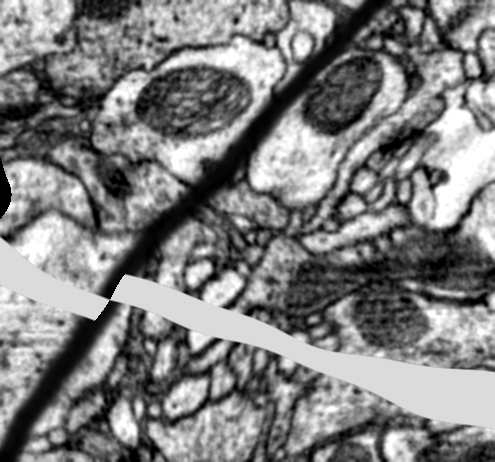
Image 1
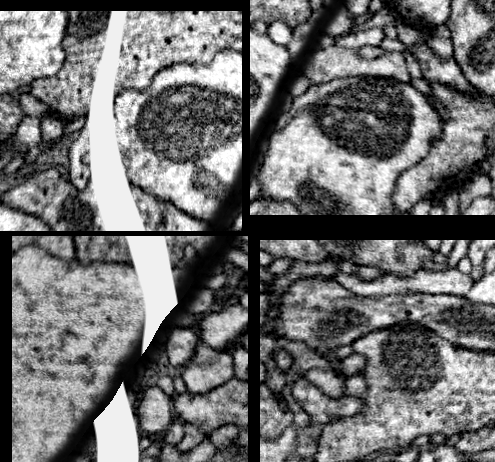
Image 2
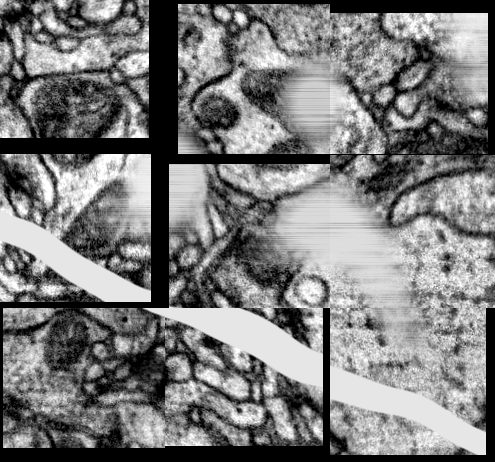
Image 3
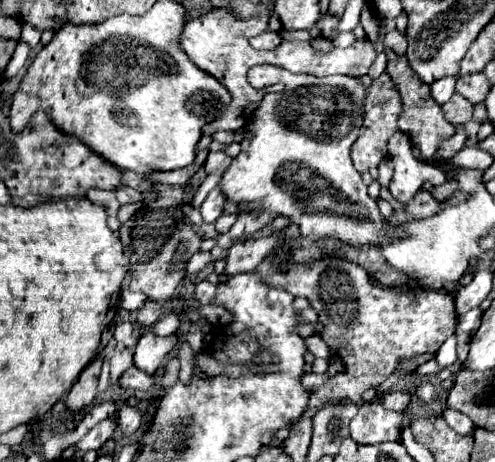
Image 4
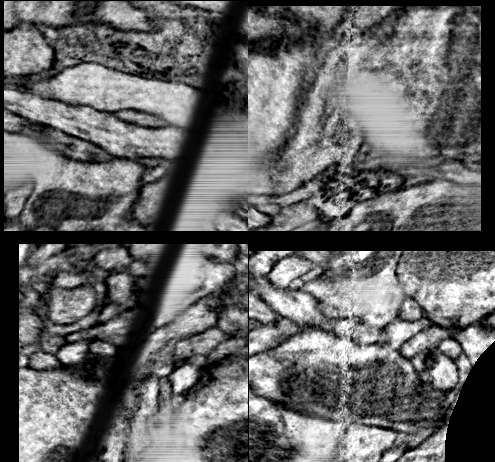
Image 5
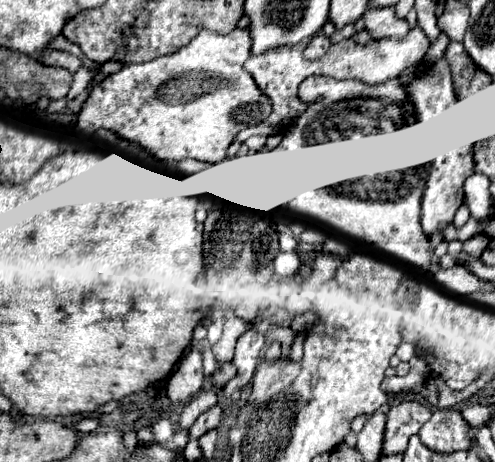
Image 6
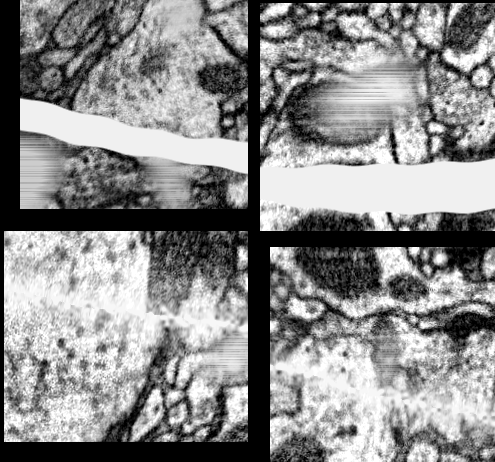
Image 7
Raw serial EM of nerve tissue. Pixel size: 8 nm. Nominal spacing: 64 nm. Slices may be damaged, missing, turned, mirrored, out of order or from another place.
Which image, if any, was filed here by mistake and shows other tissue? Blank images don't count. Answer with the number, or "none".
5

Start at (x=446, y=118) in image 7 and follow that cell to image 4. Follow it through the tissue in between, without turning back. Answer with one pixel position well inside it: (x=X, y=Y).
(x=421, y=120)

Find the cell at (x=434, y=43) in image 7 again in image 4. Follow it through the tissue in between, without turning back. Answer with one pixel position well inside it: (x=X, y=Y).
(x=394, y=40)

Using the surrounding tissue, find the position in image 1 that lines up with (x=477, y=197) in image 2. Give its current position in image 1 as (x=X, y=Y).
(x=428, y=148)

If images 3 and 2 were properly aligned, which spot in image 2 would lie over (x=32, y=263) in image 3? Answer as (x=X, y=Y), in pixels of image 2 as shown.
(x=439, y=261)

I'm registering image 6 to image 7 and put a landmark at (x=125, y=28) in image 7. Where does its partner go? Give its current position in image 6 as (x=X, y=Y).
(x=160, y=51)

